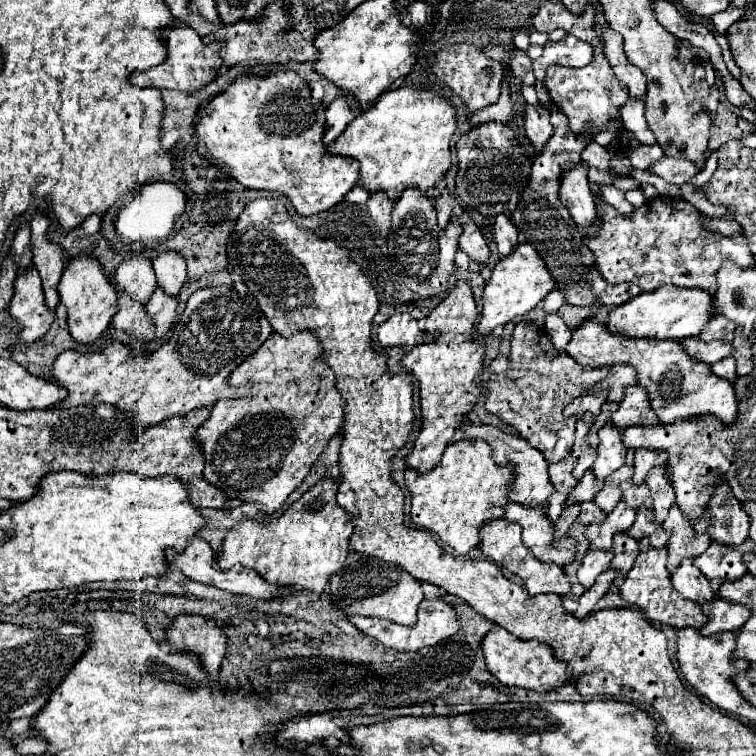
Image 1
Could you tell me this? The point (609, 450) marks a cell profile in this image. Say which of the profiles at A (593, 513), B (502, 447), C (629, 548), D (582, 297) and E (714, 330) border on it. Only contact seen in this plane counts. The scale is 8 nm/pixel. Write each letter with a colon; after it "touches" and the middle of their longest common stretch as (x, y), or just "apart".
A: apart
B: apart
C: apart
D: apart
E: apart

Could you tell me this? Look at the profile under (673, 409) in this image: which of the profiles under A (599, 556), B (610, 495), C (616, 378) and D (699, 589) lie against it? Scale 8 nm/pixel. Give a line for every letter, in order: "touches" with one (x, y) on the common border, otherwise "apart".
A: apart
B: apart
C: touches (631, 365)
D: apart

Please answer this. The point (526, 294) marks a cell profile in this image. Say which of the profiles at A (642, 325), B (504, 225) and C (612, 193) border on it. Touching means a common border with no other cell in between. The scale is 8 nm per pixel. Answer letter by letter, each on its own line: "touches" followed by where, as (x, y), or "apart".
A: apart
B: touches (511, 250)
C: apart

